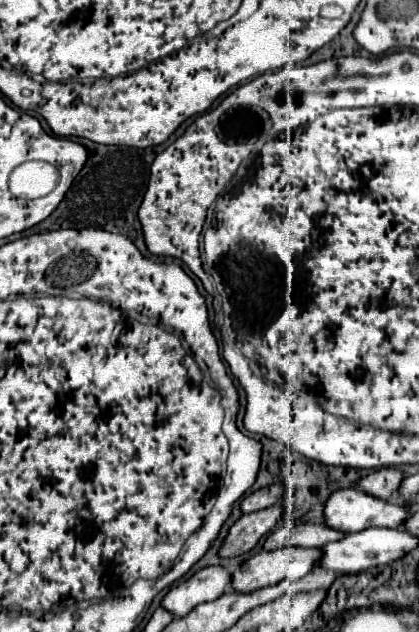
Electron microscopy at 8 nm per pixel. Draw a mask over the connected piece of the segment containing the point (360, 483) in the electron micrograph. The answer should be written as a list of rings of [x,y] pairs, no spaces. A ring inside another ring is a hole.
[[[381,468],[377,472],[371,472],[369,476],[357,480],[353,488],[359,488],[371,496],[377,496],[381,500],[389,500],[397,496],[397,488],[403,480],[403,472],[395,468]]]

